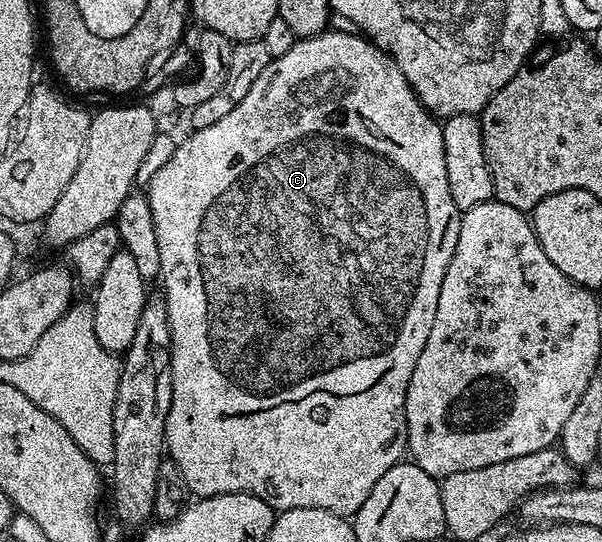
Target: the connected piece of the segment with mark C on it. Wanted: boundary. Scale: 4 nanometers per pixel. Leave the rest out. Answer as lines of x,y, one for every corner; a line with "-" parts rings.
327,28
321,34
310,38
298,38
284,52
284,56
270,61
268,68
260,72
256,84
224,116
224,120
212,124
212,128
200,128
191,133
187,142
179,141
174,155
155,175
148,179
149,202
152,220
155,222
156,241
160,250
160,283
166,289
164,301
170,325
170,363
172,364
172,404
168,408
166,421
166,450
169,461
180,468
184,480
188,480
191,495
198,498
211,498
221,494
257,494
275,512
292,508
320,508
333,514
352,516
368,500
368,492
397,462
403,461
407,453
406,444
406,393
409,381
412,380
412,368
416,368
416,360
420,360
420,352
424,352
424,344
428,344
428,332
432,332
432,320
436,320
436,304
440,300
440,284
444,284
444,272
448,272
448,264
452,260
452,252
456,252
456,236
460,232
462,214
452,200
452,192
448,192
448,168
444,168
444,136
439,119
422,107
422,102
412,92
408,80
404,80
404,72
391,58
374,45
369,38
358,32
345,34
342,30

